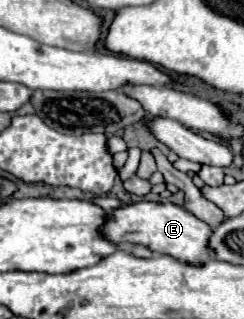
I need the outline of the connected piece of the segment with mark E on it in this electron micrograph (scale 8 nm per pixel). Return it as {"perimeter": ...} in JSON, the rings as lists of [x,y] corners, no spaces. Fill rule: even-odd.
{"perimeter":[[[140,201],[132,205],[120,205],[108,213],[108,217],[104,219],[104,225],[100,227],[100,233],[118,247],[124,247],[128,243],[144,245],[154,253],[172,255],[188,263],[204,263],[214,255],[212,249],[208,247],[208,237],[212,229],[204,221],[188,213],[184,207],[178,207],[170,201],[168,203]]]}

